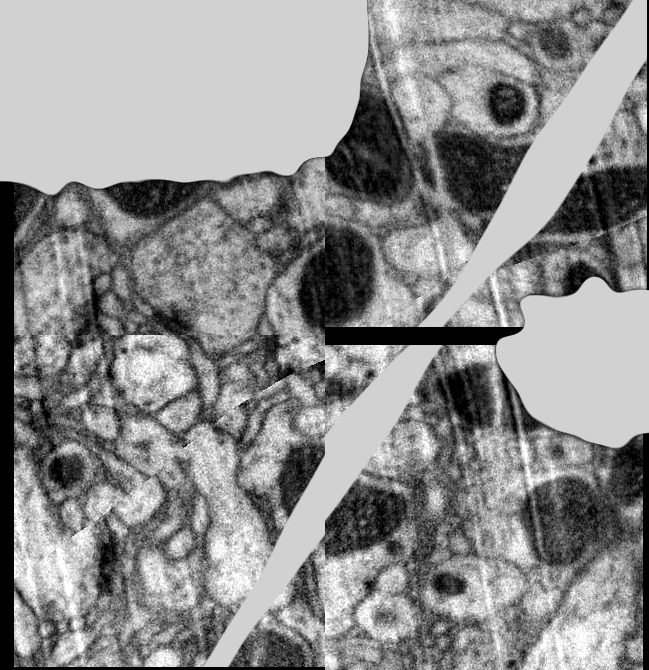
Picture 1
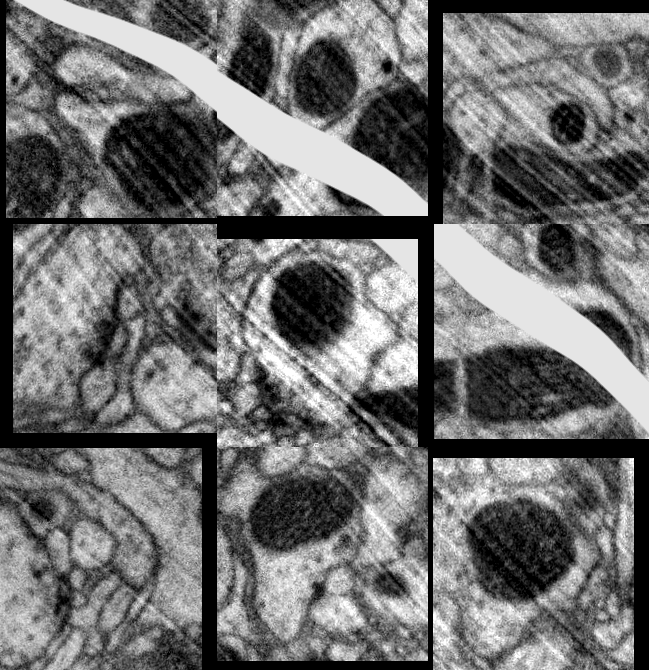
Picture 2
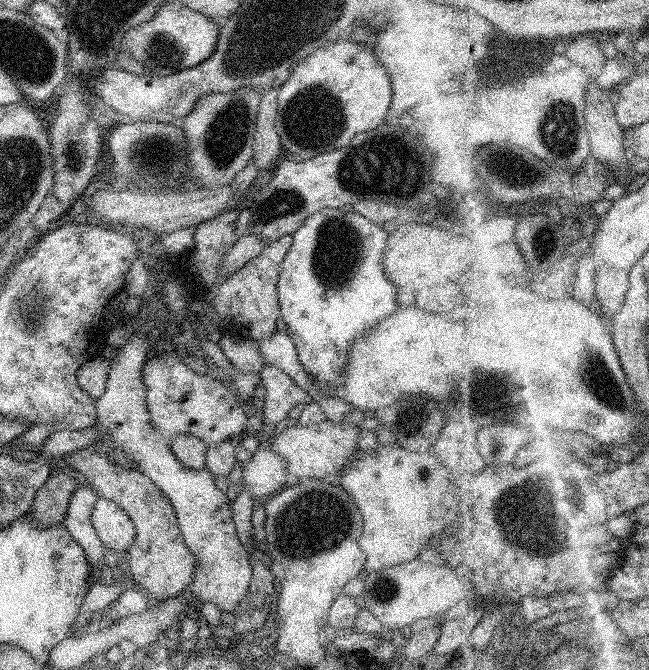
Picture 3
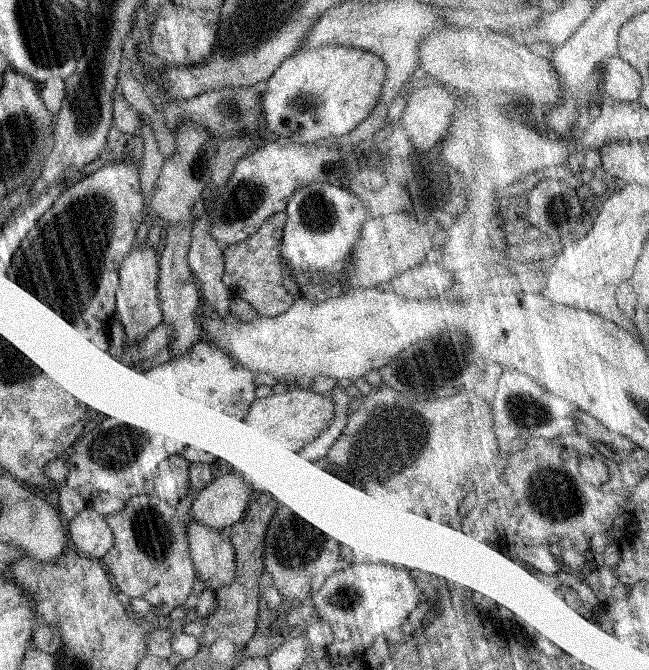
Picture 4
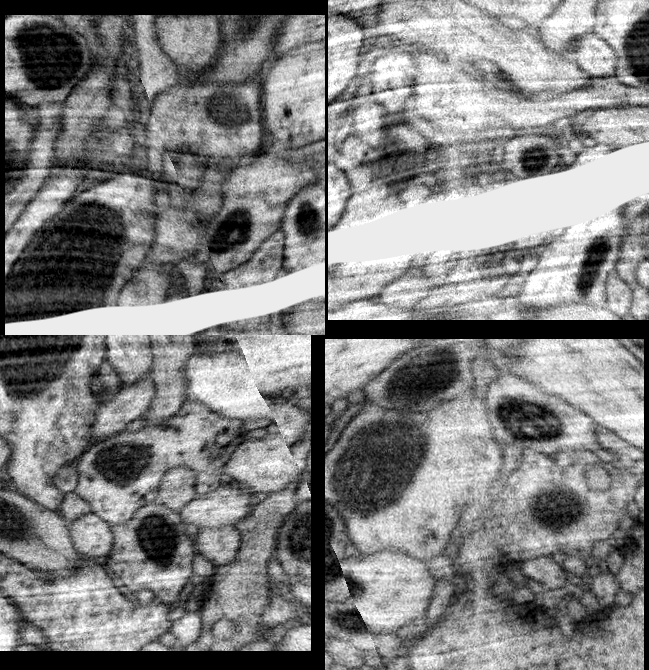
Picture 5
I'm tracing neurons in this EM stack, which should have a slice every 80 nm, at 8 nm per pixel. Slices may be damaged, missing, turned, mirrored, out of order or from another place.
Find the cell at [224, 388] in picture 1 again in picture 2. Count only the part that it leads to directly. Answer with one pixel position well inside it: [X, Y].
[228, 444]

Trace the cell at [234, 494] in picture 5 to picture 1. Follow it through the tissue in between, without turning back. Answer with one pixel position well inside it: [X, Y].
[316, 420]

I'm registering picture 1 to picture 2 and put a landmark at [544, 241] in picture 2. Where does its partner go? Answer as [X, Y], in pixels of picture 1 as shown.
[572, 271]

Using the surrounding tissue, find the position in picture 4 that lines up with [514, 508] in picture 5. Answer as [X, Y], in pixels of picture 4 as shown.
[513, 492]

